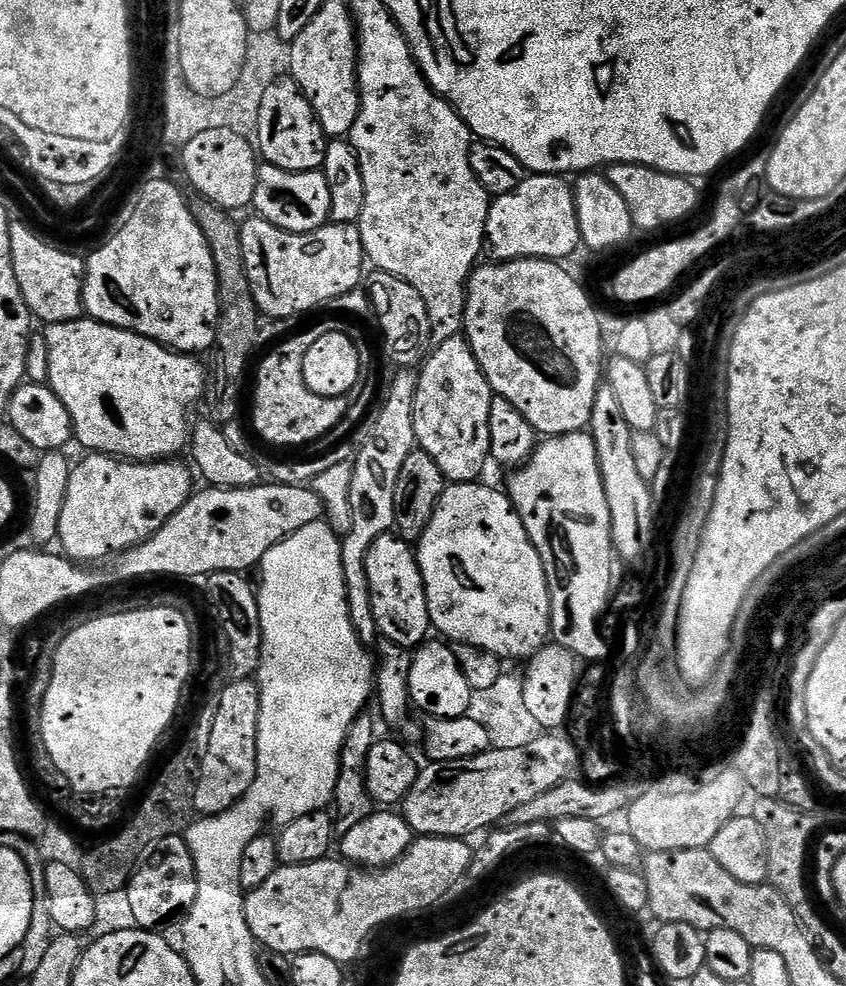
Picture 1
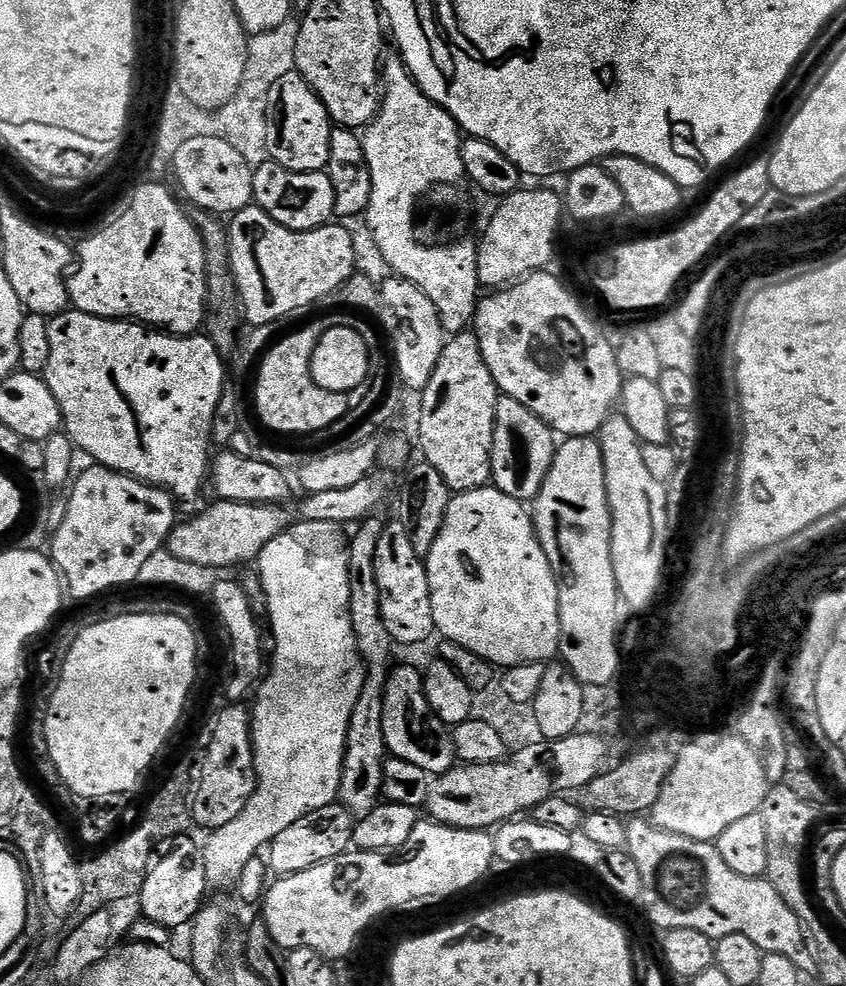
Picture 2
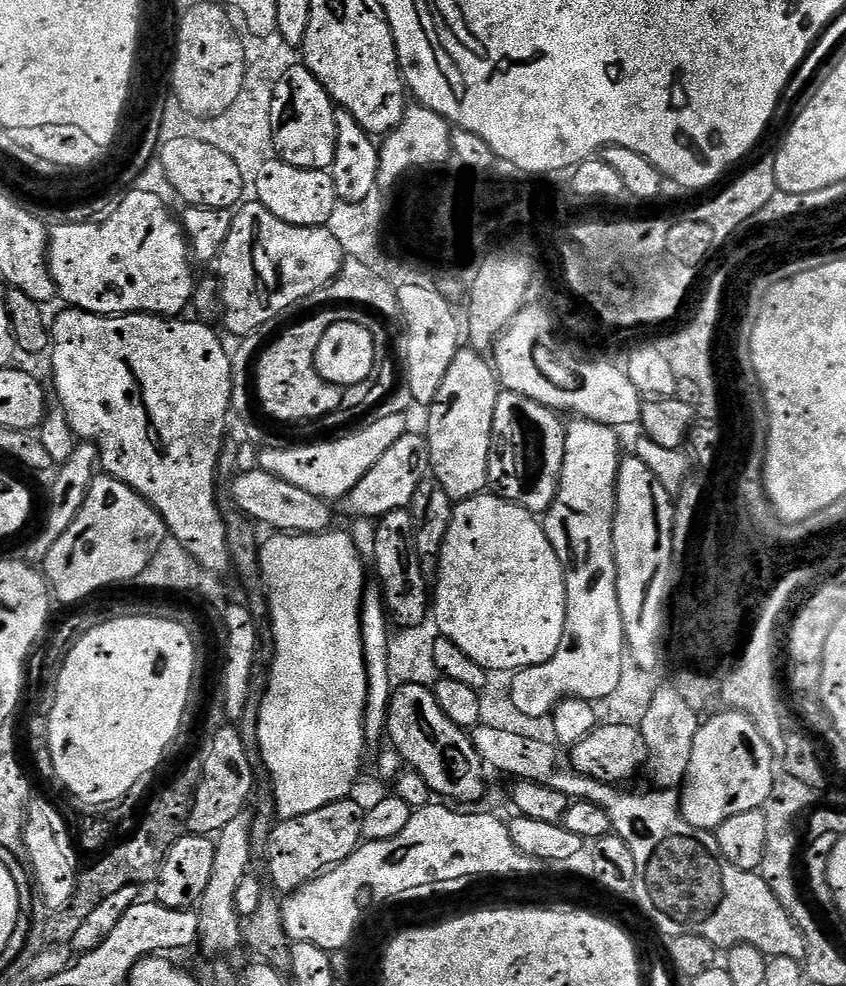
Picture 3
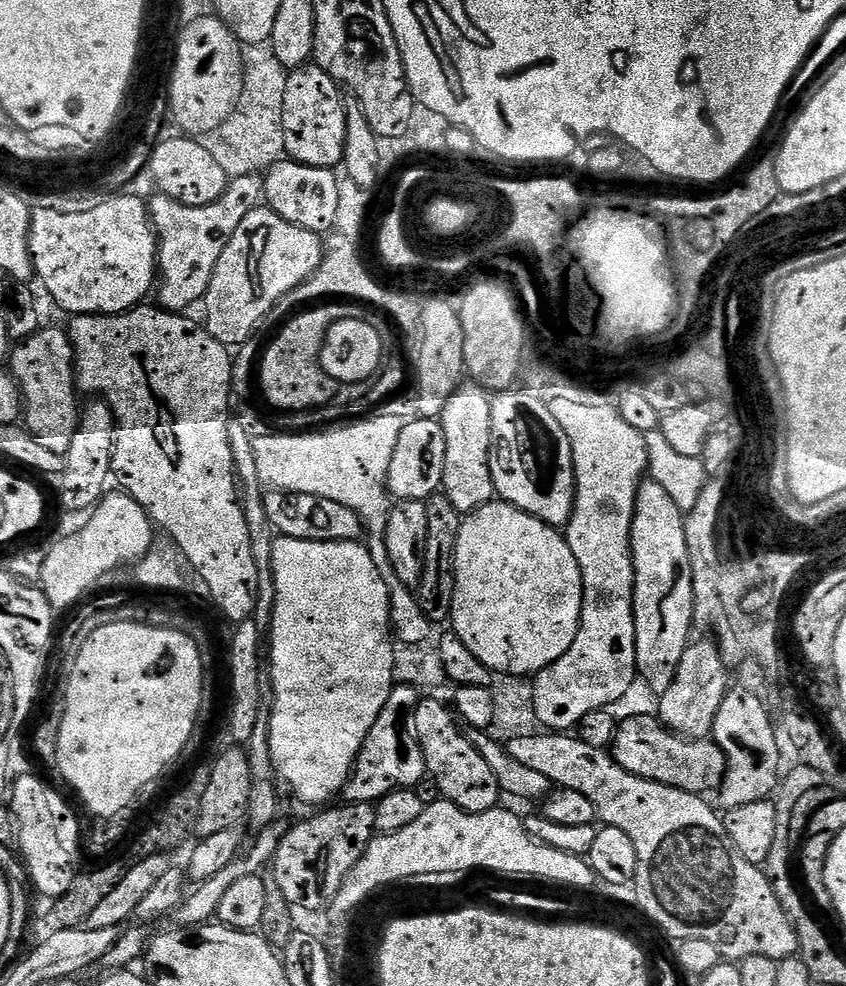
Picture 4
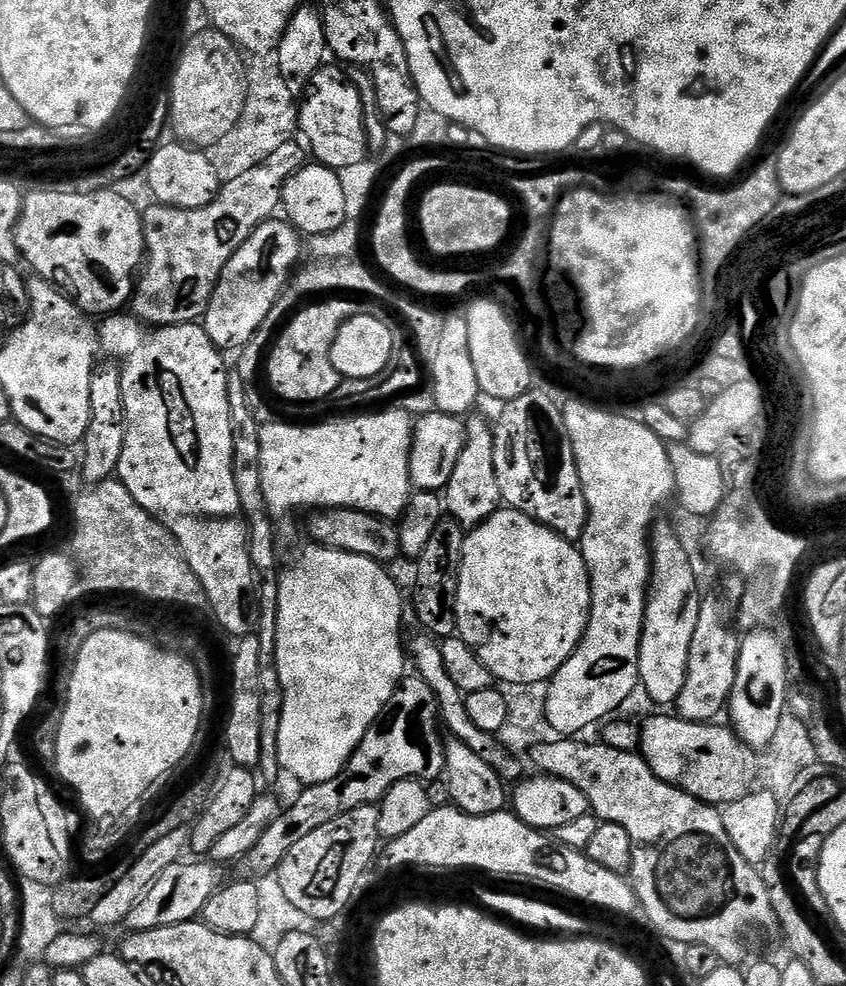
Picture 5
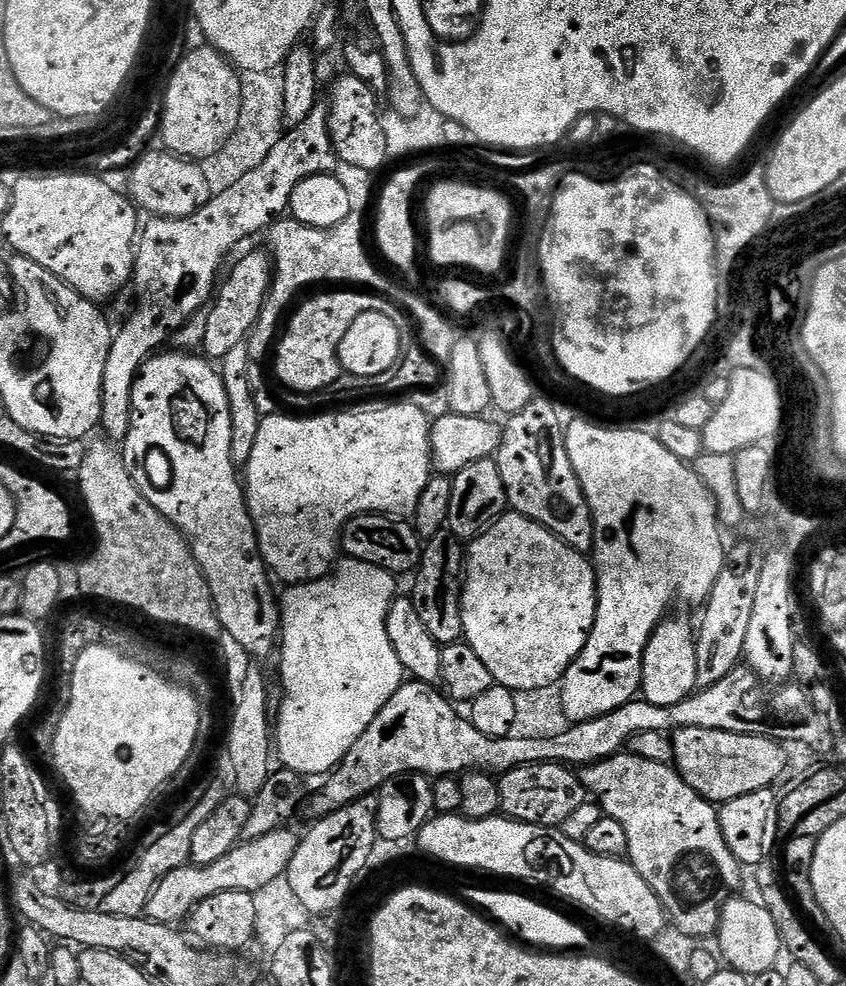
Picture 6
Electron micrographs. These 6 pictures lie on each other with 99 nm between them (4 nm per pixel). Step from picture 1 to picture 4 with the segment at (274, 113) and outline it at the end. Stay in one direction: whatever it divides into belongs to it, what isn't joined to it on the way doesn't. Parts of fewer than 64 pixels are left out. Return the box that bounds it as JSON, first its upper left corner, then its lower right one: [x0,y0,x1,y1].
[282,62,347,169]

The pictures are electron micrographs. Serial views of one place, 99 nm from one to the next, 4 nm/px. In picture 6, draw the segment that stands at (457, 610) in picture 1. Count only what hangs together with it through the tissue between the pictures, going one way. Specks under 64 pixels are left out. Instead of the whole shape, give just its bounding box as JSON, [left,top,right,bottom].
[460,511,596,692]

